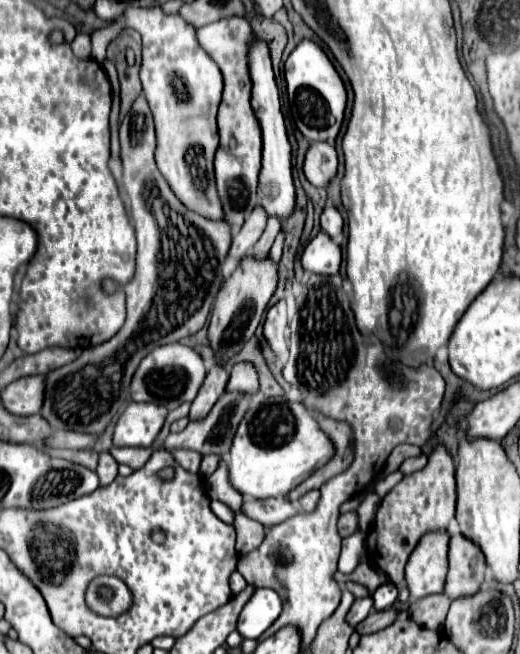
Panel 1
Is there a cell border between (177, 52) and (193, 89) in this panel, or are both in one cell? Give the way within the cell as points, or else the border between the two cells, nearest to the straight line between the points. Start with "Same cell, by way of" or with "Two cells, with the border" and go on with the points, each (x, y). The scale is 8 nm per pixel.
Same cell, by way of (190, 68)

